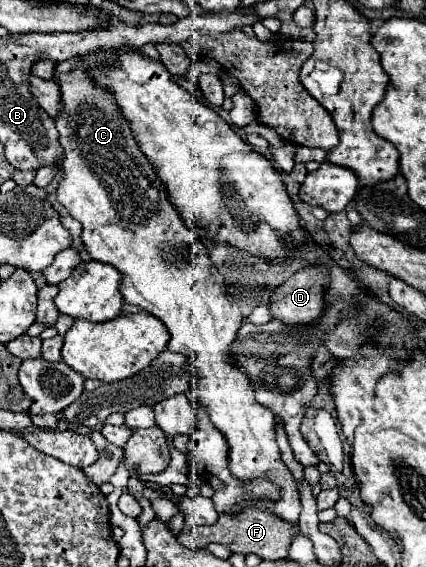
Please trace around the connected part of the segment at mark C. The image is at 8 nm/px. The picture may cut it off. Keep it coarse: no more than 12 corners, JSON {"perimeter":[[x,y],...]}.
{"perimeter":[[76,58],[56,66],[58,200],[128,304],[192,356],[230,472],[282,488],[274,414],[228,348],[242,324],[202,240]]}

